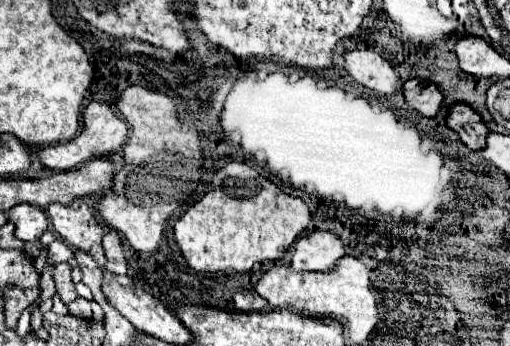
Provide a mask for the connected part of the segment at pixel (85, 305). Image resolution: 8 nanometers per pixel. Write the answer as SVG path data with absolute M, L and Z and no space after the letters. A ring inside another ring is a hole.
M78 297L76 301L72 301L72 303L68 305L68 309L70 309L72 315L78 315L78 317L82 317L82 319L90 319L90 317L92 317L90 301L84 299L84 297Z

